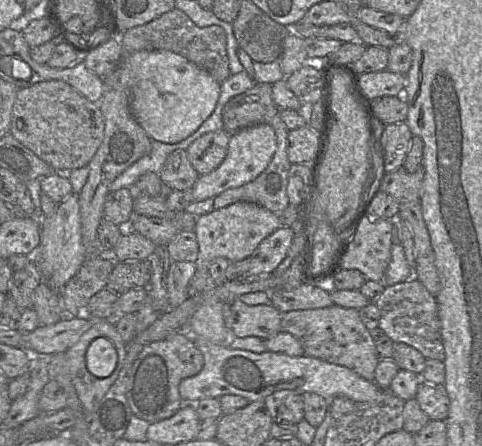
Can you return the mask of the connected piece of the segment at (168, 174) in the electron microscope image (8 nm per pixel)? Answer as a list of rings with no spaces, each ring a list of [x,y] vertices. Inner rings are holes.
[[[186,150],[171,152],[158,173],[162,183],[172,190],[191,190],[200,176],[189,161]]]

